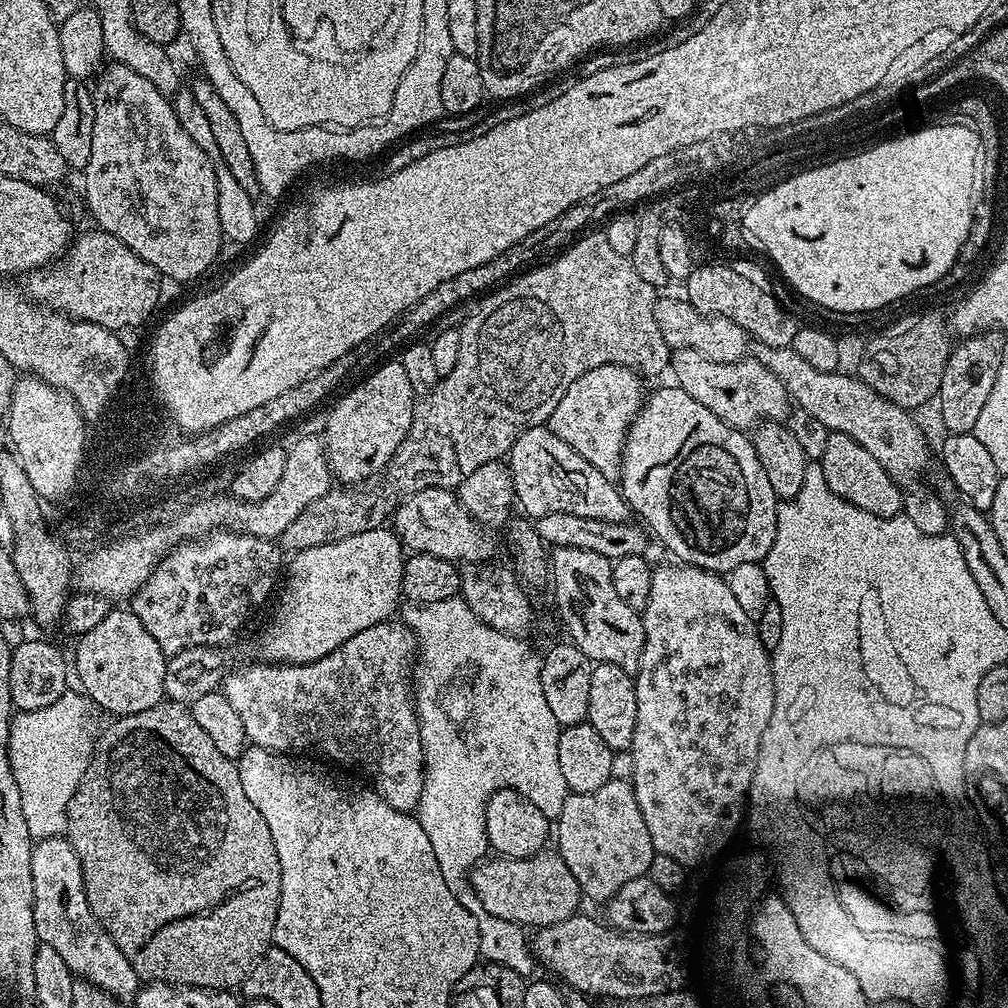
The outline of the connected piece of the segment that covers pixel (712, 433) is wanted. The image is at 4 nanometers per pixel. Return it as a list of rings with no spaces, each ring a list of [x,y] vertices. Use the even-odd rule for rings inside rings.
[[[671,387],[660,388],[653,396],[651,393],[645,399],[640,413],[633,418],[632,424],[628,428],[628,436],[624,440],[624,454],[620,457],[618,473],[618,487],[624,496],[624,501],[628,503],[629,509],[635,515],[637,512],[641,516],[639,519],[646,525],[647,531],[655,539],[657,536],[676,555],[673,557],[677,561],[705,568],[708,572],[721,574],[734,570],[734,566],[742,566],[742,562],[754,562],[755,564],[763,562],[770,546],[774,546],[778,498],[774,494],[774,486],[770,486],[770,478],[766,478],[766,470],[762,470],[762,462],[758,462],[758,454],[754,450],[751,439],[741,429],[731,428],[722,422],[722,418],[710,414],[710,410],[706,410],[706,406],[702,406],[702,402],[694,402],[694,398],[690,398],[690,394],[683,392],[680,387]]]

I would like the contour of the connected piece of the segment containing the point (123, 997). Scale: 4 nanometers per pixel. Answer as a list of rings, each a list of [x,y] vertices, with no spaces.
[[[51,836],[33,843],[30,878],[34,878],[34,930],[40,944],[51,946],[70,966],[72,975],[98,986],[121,1002],[131,1001],[142,987],[140,975],[126,962],[114,938],[94,918],[82,878],[82,862],[64,836]]]

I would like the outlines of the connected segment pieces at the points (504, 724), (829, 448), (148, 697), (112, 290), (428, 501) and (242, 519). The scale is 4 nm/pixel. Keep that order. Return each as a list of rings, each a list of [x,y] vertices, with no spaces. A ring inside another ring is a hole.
[[[459,595],[440,600],[437,604],[408,606],[404,616],[402,616],[402,620],[416,636],[418,649],[418,659],[414,665],[414,703],[416,705],[416,720],[420,724],[420,742],[424,751],[424,785],[422,786],[422,794],[420,795],[420,803],[418,805],[420,825],[422,830],[426,830],[426,838],[430,838],[430,847],[434,849],[434,858],[438,858],[438,866],[442,870],[442,878],[446,878],[446,882],[450,886],[450,890],[455,892],[458,902],[462,902],[462,906],[466,906],[466,910],[470,910],[474,922],[478,922],[481,957],[489,964],[501,964],[510,970],[514,970],[519,976],[531,977],[533,975],[531,972],[538,968],[538,964],[530,949],[529,939],[526,936],[524,938],[525,929],[521,925],[515,924],[513,920],[494,918],[494,914],[490,914],[486,910],[486,906],[482,906],[482,902],[478,902],[478,898],[472,892],[469,881],[465,877],[471,873],[472,869],[481,860],[489,855],[488,835],[484,825],[484,806],[489,797],[494,795],[498,789],[515,788],[518,794],[530,798],[530,802],[534,802],[534,806],[538,806],[542,810],[542,814],[549,818],[555,818],[560,815],[562,806],[566,802],[568,795],[570,795],[566,786],[566,778],[562,778],[562,770],[558,767],[558,738],[560,737],[562,726],[554,718],[552,711],[550,711],[550,706],[546,702],[546,694],[542,694],[542,678],[540,677],[541,657],[539,655],[535,656],[523,644],[524,640],[519,635],[508,635],[492,629],[482,618],[476,616],[474,610]]]
[[[829,432],[826,448],[818,463],[822,466],[822,474],[826,474],[826,486],[830,486],[830,490],[834,490],[838,498],[858,506],[858,510],[878,514],[878,518],[901,515],[904,507],[901,485],[886,472],[882,462],[878,462],[878,458],[874,458],[874,454],[866,450],[866,446],[854,442],[854,438],[841,432]]]
[[[113,607],[94,630],[79,637],[75,644],[74,676],[80,679],[83,695],[95,707],[97,704],[119,718],[138,714],[138,710],[150,710],[150,706],[158,706],[165,699],[166,653],[127,607]]]
[[[99,230],[91,231],[84,232],[81,236],[79,233],[59,259],[27,273],[26,295],[37,304],[51,308],[54,312],[63,312],[65,316],[70,316],[74,320],[85,320],[113,330],[136,328],[156,308],[156,299],[160,296],[161,277],[154,270],[154,266],[150,266],[150,262],[138,258],[138,254],[134,254],[134,250],[118,242],[114,234]]]
[[[427,488],[410,494],[392,513],[390,527],[409,553],[425,552],[453,562],[488,562],[496,552],[493,533],[468,513],[450,488]]]
[[[319,435],[304,436],[301,440],[294,441],[292,448],[287,449],[287,454],[286,466],[282,469],[282,478],[274,486],[274,490],[270,490],[270,494],[266,494],[266,498],[238,500],[225,494],[204,499],[181,515],[174,524],[174,530],[180,535],[180,538],[199,538],[213,530],[224,529],[254,534],[258,538],[275,541],[286,530],[286,526],[290,526],[290,522],[294,522],[294,518],[298,518],[298,514],[302,514],[304,508],[309,508],[315,500],[322,498],[322,494],[330,491],[334,484],[334,477],[332,471],[328,469],[328,460],[322,451],[322,440]]]

